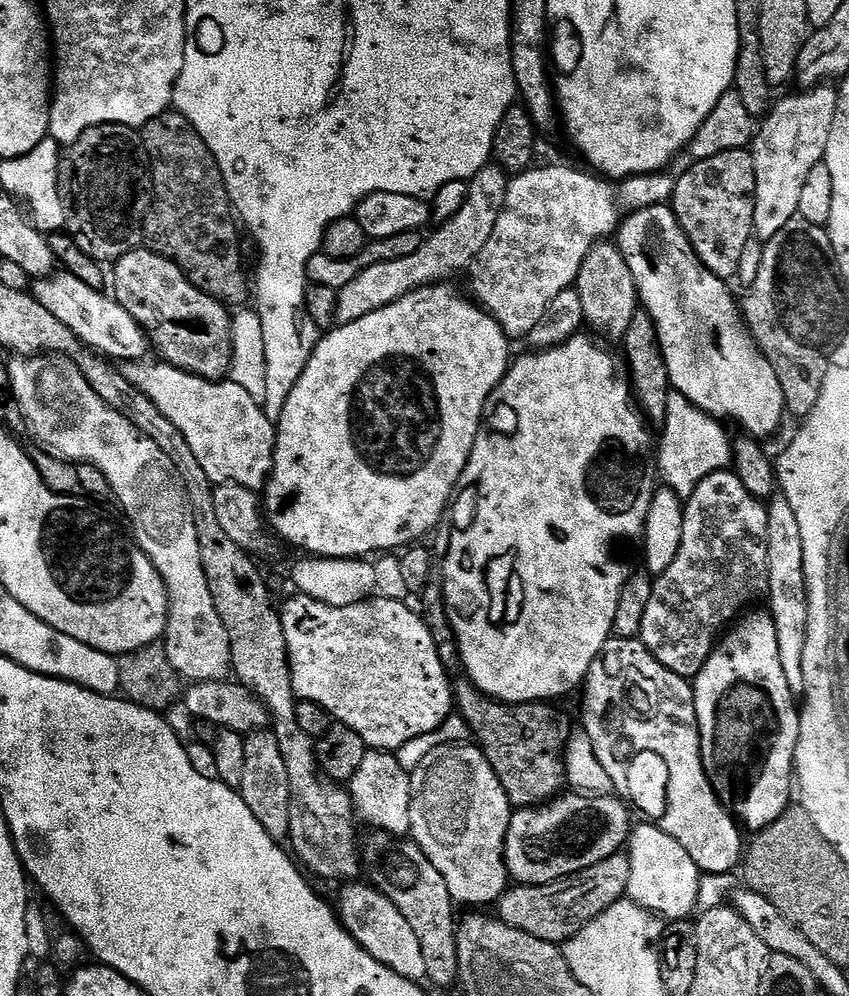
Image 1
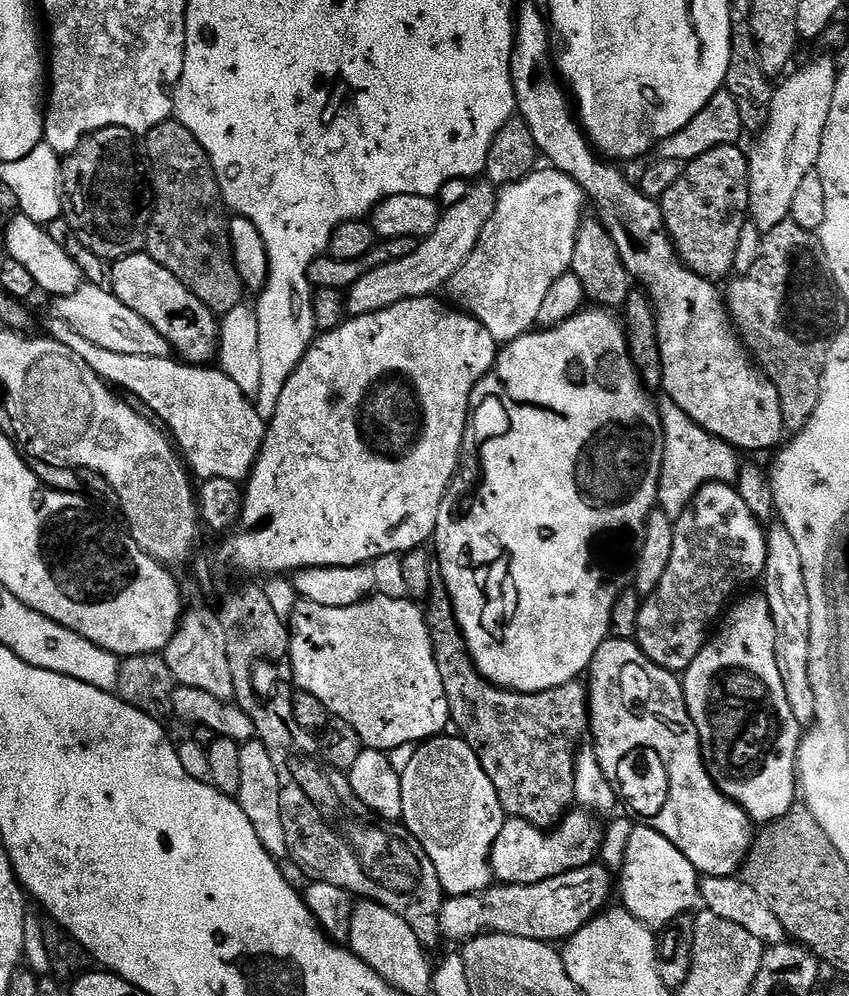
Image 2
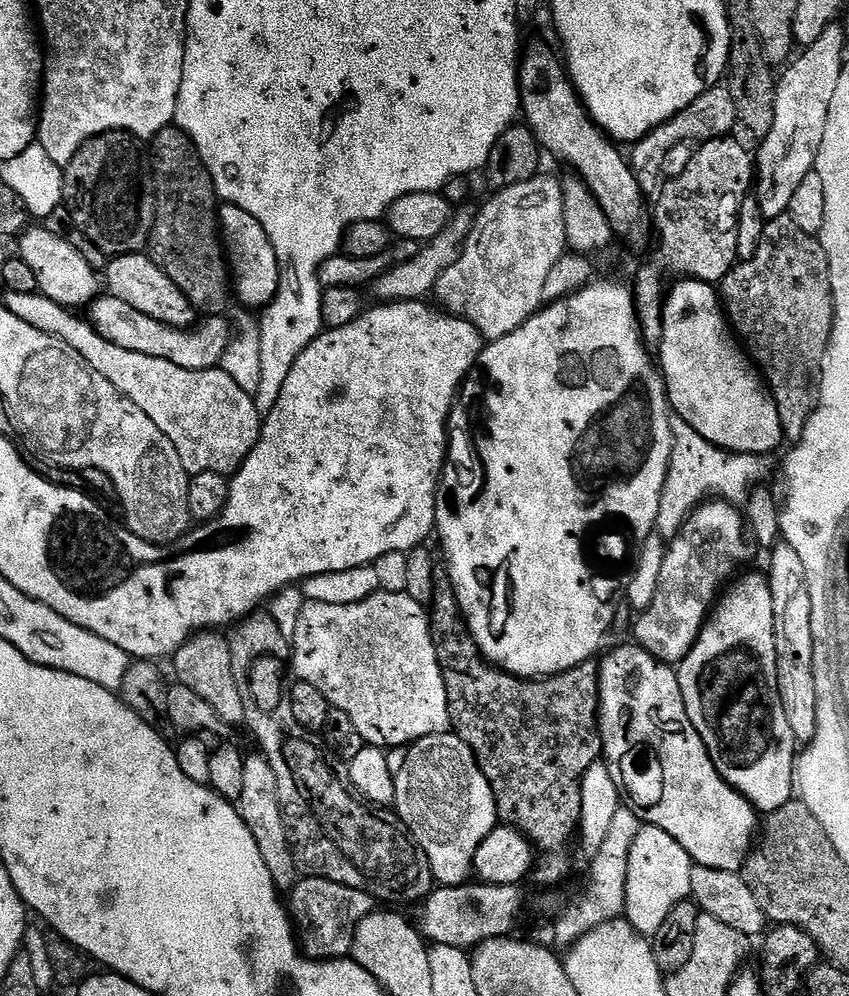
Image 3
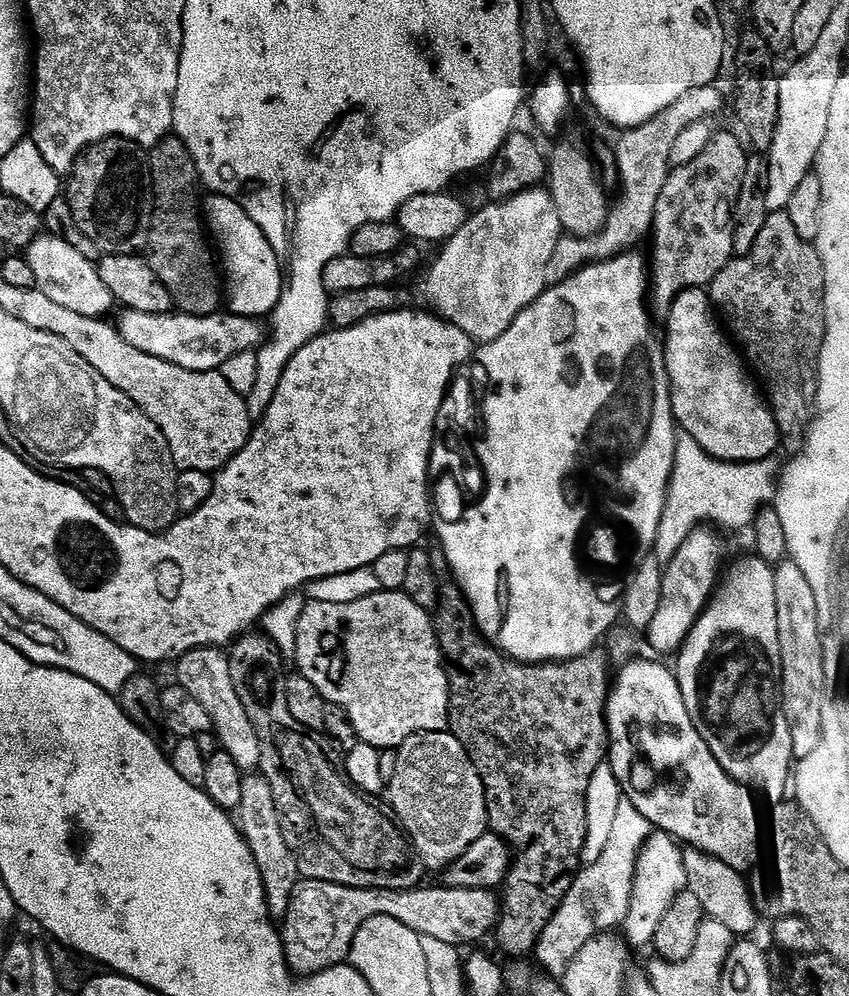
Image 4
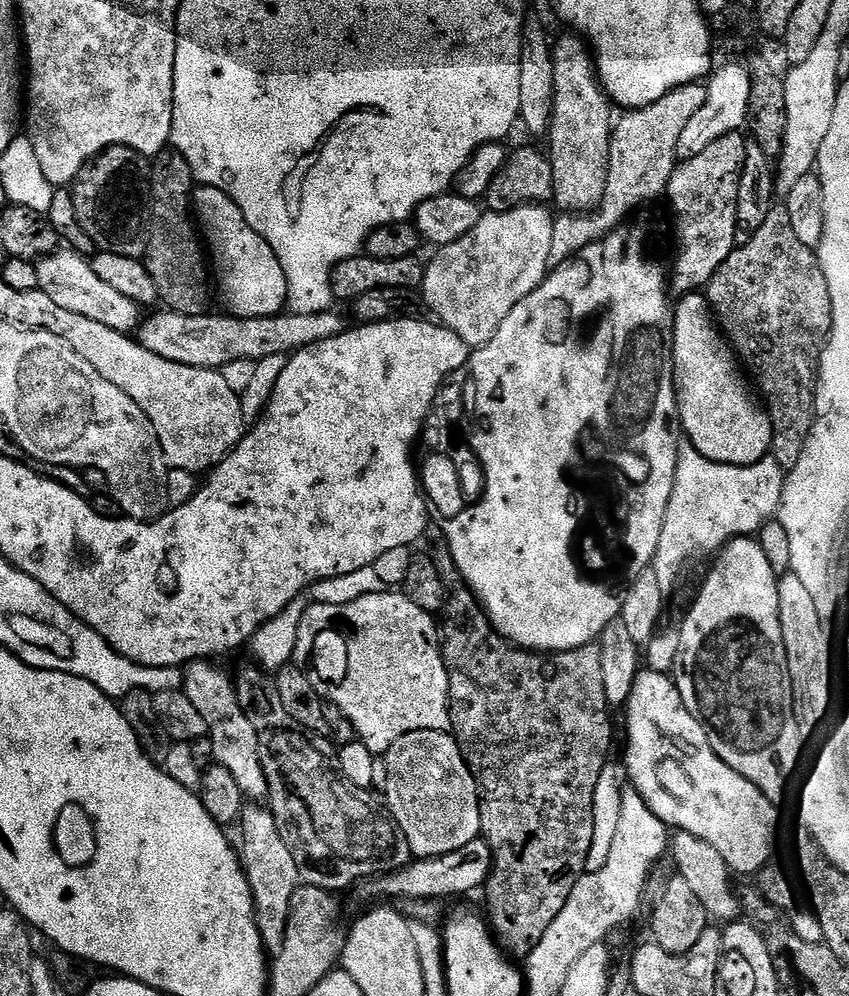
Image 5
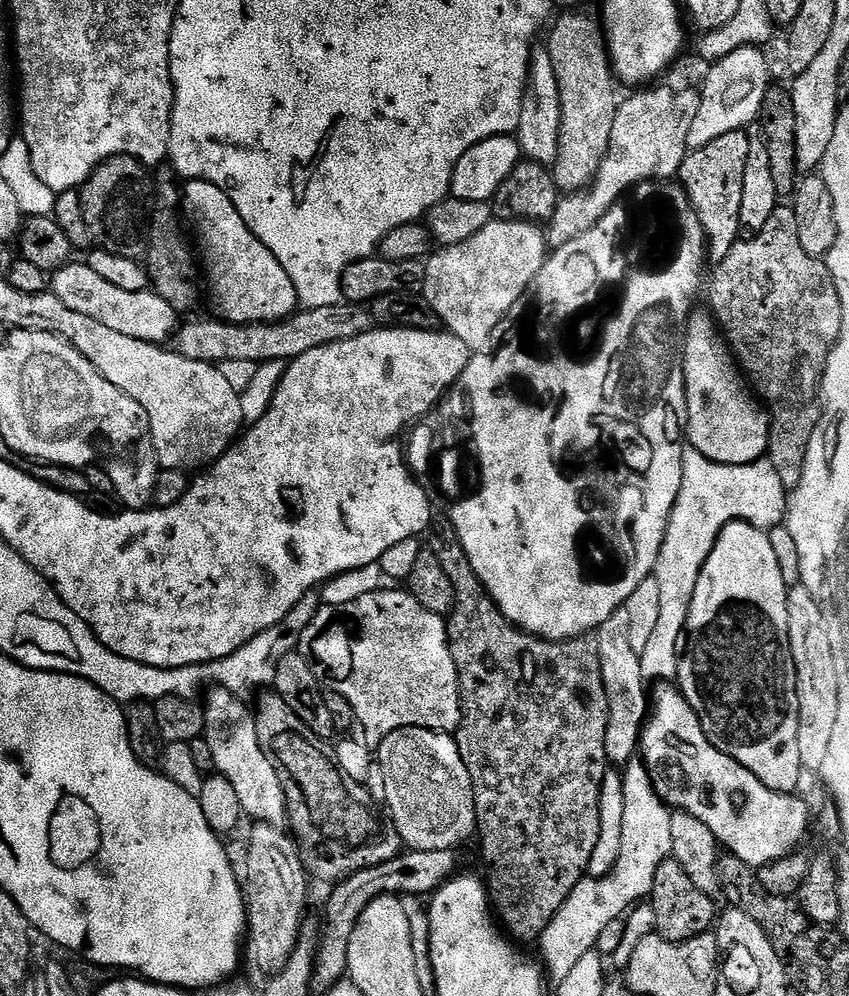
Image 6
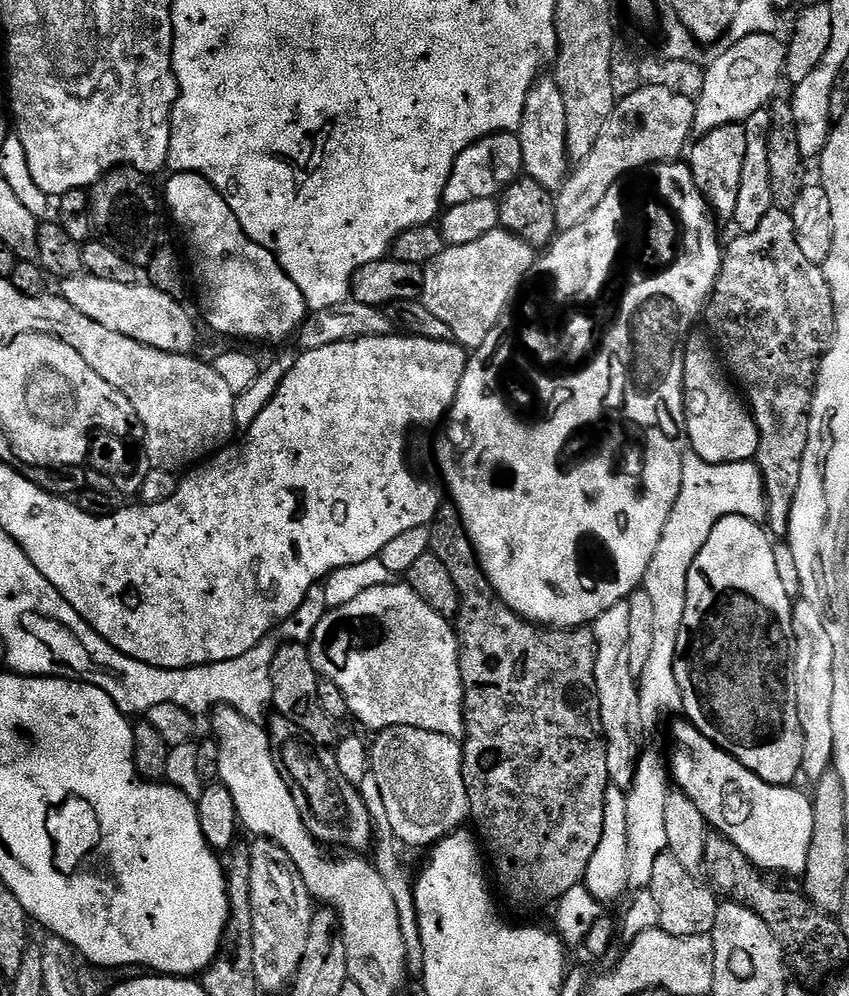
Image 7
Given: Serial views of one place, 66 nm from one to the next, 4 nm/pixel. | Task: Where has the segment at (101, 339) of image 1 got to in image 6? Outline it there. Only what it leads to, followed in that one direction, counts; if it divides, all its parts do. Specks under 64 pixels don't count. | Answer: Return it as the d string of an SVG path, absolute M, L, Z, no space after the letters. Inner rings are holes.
M341 302L334 306L318 306L317 308L300 308L284 320L277 320L275 324L227 324L225 320L211 318L212 320L192 320L189 324L181 323L175 333L175 351L186 358L219 365L222 362L254 362L257 366L271 360L291 362L297 360L306 350L318 350L318 346L330 346L334 342L342 342L354 338L358 334L372 331L374 321L371 311L363 304L350 304Z

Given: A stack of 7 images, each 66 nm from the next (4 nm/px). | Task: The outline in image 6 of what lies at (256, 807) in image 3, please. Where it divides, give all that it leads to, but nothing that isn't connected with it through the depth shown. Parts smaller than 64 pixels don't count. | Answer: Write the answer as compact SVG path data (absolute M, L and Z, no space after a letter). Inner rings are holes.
M273 824L251 825L252 833L248 836L248 884L246 880L246 911L248 923L246 925L246 960L253 964L264 978L277 976L290 960L294 946L300 937L300 925L306 919L304 907L308 904L308 883L310 877L304 870L304 863L300 860L300 849L295 840L283 829Z

